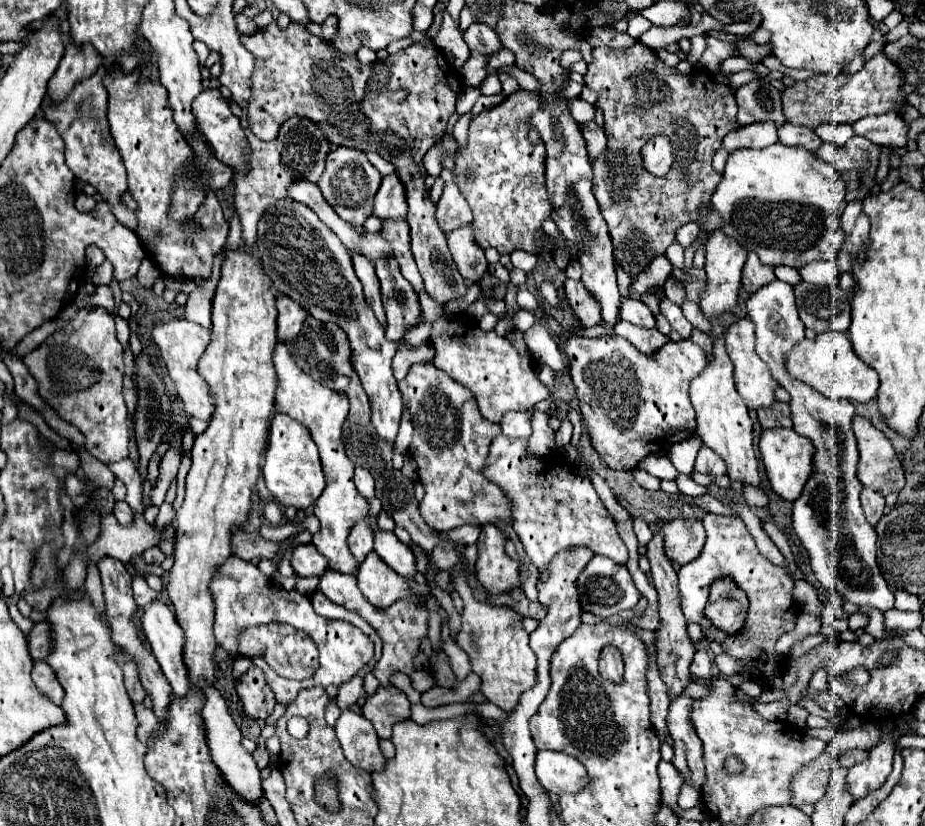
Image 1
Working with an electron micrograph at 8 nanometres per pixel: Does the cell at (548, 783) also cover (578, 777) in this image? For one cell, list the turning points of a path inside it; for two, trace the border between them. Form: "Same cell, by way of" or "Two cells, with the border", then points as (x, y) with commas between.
Same cell, by way of (563, 779)

